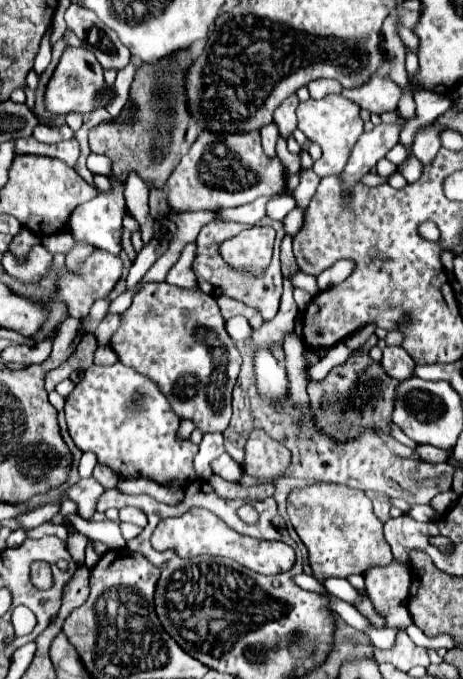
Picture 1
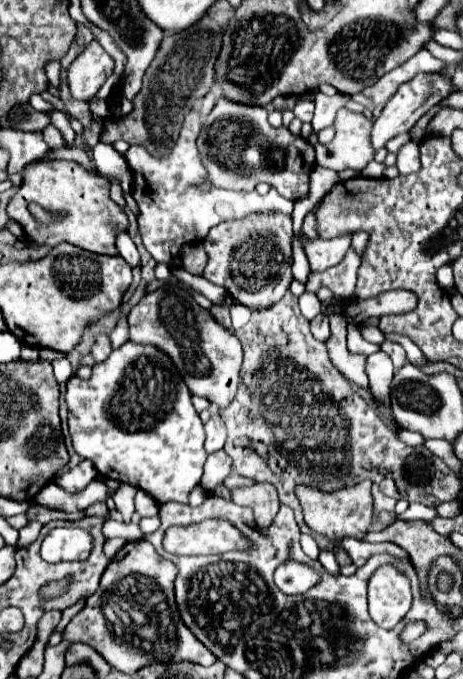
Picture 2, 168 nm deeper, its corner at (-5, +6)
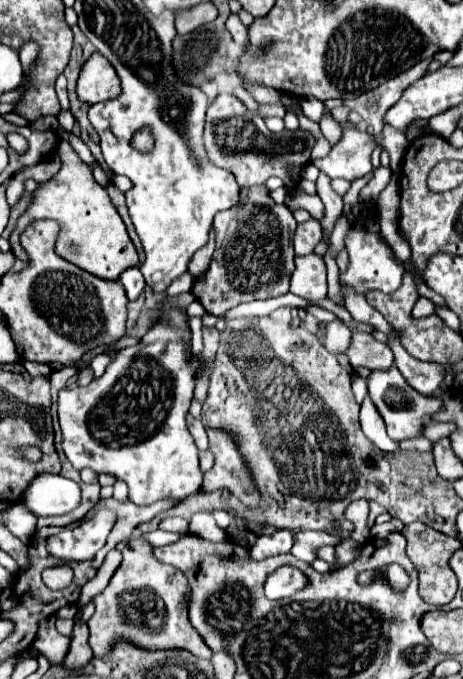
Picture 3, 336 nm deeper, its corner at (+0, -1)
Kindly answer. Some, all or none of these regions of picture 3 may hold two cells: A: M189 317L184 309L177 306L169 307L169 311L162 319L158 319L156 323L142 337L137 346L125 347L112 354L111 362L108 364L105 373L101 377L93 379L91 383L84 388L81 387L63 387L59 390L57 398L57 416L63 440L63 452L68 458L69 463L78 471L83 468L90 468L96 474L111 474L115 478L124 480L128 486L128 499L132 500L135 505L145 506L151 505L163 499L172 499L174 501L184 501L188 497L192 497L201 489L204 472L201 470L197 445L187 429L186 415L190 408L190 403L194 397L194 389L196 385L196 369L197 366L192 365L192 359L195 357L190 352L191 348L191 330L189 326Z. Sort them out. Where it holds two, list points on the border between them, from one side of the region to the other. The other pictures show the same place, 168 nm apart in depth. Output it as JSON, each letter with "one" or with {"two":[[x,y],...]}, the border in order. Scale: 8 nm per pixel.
{"A":"one"}

